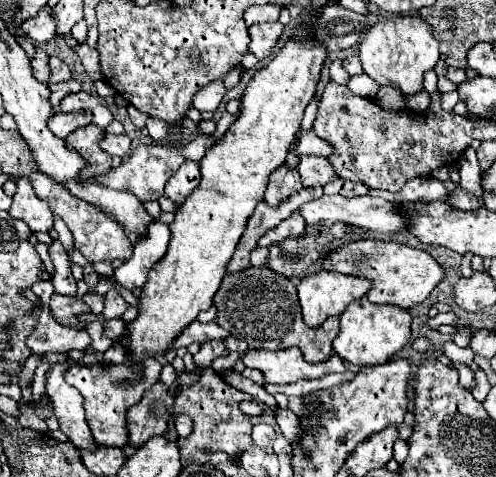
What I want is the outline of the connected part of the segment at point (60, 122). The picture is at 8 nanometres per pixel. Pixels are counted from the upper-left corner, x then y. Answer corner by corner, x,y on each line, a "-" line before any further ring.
71,111
71,113
53,113
51,119
47,121
47,127
53,135
57,135
59,139
65,139
67,135
71,135
75,129
85,127
91,123
91,113
87,111

